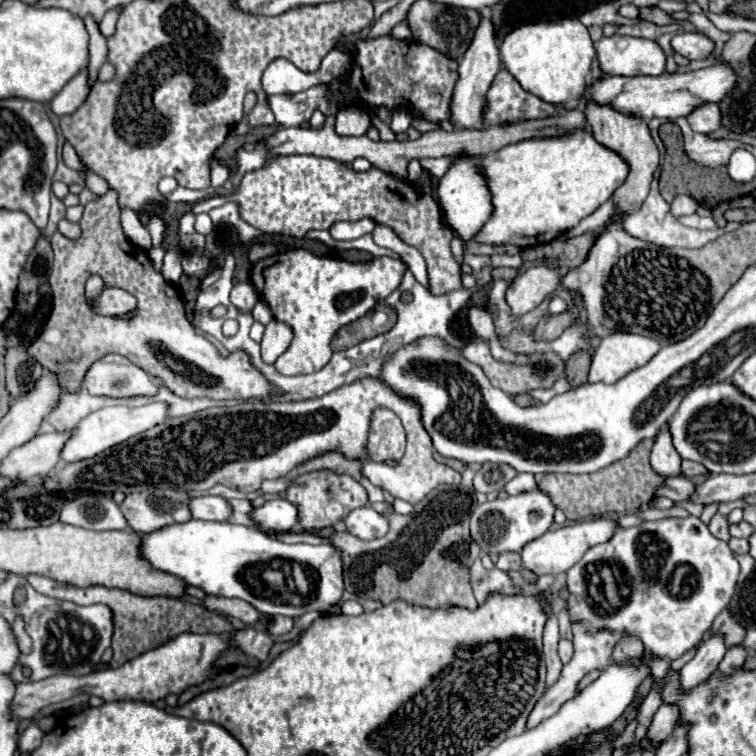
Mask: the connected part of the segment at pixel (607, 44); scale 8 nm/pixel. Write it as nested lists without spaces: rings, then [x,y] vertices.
[[[615,34],[601,38],[595,50],[603,74],[659,76],[665,72],[665,54],[655,40]]]

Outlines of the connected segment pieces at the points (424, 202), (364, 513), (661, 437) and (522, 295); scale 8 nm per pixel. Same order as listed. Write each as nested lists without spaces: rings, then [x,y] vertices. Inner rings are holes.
[[[311,155],[281,156],[281,158],[271,160],[267,170],[247,172],[241,178],[237,192],[231,194],[231,200],[237,202],[239,216],[253,228],[257,228],[261,232],[269,232],[269,234],[275,232],[275,234],[295,236],[295,238],[303,238],[313,228],[329,230],[335,222],[357,222],[357,220],[369,216],[371,220],[375,220],[379,224],[391,226],[405,244],[415,246],[423,254],[423,258],[427,260],[431,294],[445,294],[445,292],[463,288],[461,286],[461,268],[449,248],[453,230],[445,224],[439,204],[429,194],[417,192],[417,188],[413,184],[409,184],[405,180],[401,182],[379,168],[371,168],[367,172],[355,172],[351,166],[331,160],[331,158],[317,158],[317,156]]]
[[[357,508],[345,518],[347,532],[361,538],[361,540],[373,540],[379,536],[385,536],[389,530],[387,518],[373,508]]]
[[[663,428],[653,444],[651,450],[651,466],[657,474],[663,476],[679,476],[681,468],[681,456],[673,448],[673,440],[669,436],[669,428]]]
[[[545,262],[531,266],[519,278],[515,278],[507,290],[507,304],[513,314],[521,316],[537,308],[545,298],[549,298],[559,286],[559,268],[547,266]]]

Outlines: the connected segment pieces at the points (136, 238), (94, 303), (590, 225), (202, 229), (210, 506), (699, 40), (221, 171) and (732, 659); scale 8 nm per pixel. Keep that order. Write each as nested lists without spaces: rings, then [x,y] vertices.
[[[123,208],[121,210],[121,226],[123,226],[123,232],[125,236],[139,248],[143,250],[149,250],[151,248],[151,236],[149,236],[149,230],[141,224],[139,216],[129,210],[129,208]]]
[[[103,286],[101,294],[95,300],[89,300],[87,304],[95,314],[101,314],[101,316],[125,316],[135,310],[137,300],[121,288]]]
[[[609,200],[609,202],[605,202],[603,206],[599,206],[591,216],[583,218],[575,228],[563,232],[559,238],[565,238],[565,240],[567,240],[567,238],[581,236],[581,234],[585,234],[585,232],[595,232],[595,230],[599,230],[613,214],[615,214],[615,206],[613,206],[613,202]]]
[[[197,214],[197,218],[195,218],[195,228],[197,232],[208,235],[214,231],[215,226],[213,222],[211,222],[209,214]]]
[[[193,496],[189,500],[189,512],[199,520],[225,522],[231,514],[231,506],[219,496]]]
[[[681,32],[675,34],[671,40],[671,48],[675,54],[681,54],[689,60],[699,60],[699,58],[707,58],[713,50],[713,42],[709,38],[705,38],[699,32]]]
[[[217,158],[211,160],[211,186],[223,186],[223,182],[229,178],[229,170],[219,164]]]
[[[731,646],[731,648],[727,650],[727,654],[725,654],[725,658],[721,660],[719,670],[721,670],[723,674],[735,672],[737,668],[741,668],[741,666],[743,666],[745,658],[747,658],[747,650],[745,650],[743,646]]]

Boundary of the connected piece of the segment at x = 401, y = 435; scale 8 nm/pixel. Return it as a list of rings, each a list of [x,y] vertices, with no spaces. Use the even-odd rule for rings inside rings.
[[[377,408],[371,416],[371,426],[369,426],[369,440],[367,440],[367,451],[375,462],[387,460],[389,456],[398,456],[400,460],[406,447],[406,433],[393,416],[393,412],[385,408]]]

